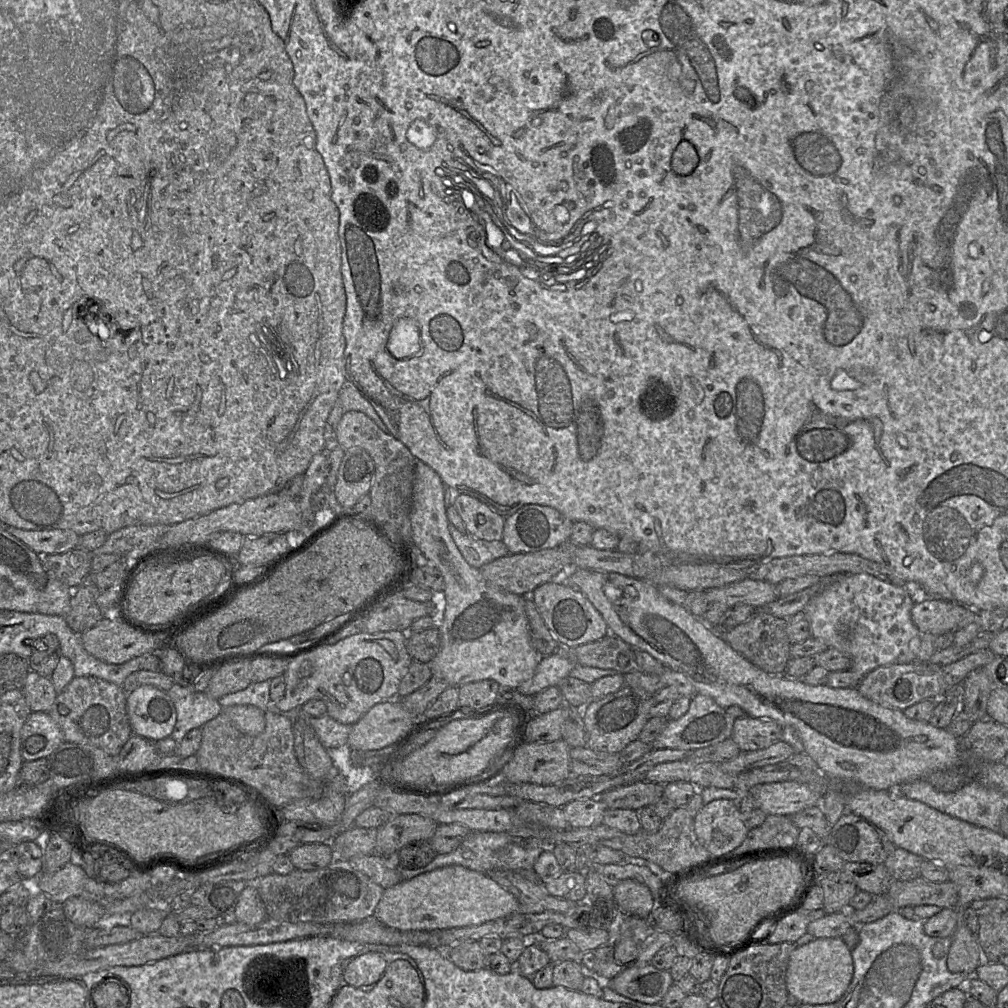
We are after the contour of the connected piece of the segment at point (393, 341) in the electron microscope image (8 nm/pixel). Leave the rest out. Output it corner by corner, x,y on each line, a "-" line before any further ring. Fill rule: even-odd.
409,318
396,321
390,331
387,350
397,359
405,359
414,355
421,347
419,327

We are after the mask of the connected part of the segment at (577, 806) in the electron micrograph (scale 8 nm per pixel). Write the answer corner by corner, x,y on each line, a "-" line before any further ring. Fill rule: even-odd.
598,798
574,800
562,807
570,828
590,828
602,824
607,809

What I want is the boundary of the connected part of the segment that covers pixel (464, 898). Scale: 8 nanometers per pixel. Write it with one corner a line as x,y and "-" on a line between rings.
452,865
418,875
384,889
374,915
382,924
401,931
433,931
478,926
520,912
517,899
482,872

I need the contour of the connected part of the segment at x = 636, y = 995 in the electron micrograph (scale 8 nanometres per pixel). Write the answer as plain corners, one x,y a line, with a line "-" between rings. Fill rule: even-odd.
650,963
624,970
609,982
604,982
616,993
644,1004
660,1004
663,997
674,984
669,971
656,969

